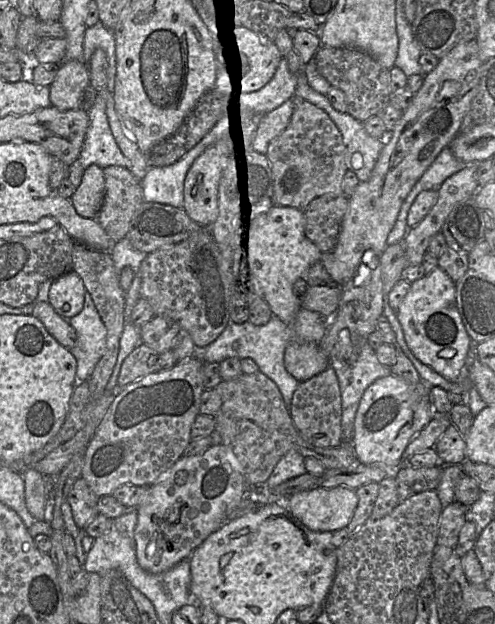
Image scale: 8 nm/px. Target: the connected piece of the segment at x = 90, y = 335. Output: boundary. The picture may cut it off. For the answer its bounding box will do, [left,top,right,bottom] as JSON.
[67,289,106,381]

